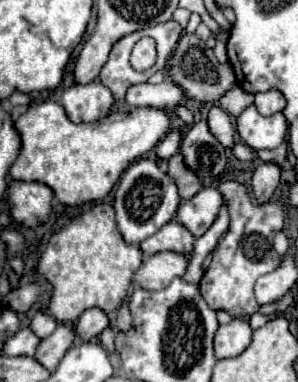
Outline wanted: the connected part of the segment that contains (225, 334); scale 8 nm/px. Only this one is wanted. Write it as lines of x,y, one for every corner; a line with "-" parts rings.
232,319
228,325
220,325
216,339
214,339
214,351
218,359
228,359
240,355
252,341
252,329
246,319

